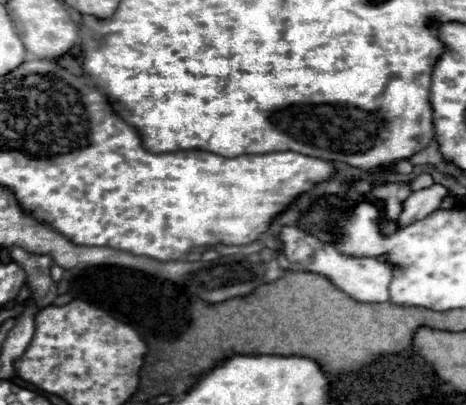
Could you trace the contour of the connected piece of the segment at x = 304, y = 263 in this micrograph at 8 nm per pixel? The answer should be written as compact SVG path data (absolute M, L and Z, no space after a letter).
M294 226L282 228L282 240L284 240L284 254L296 270L322 274L328 280L332 280L340 290L344 290L346 294L350 294L354 300L360 300L360 302L386 302L388 300L392 266L388 266L386 262L378 262L374 258L352 258L352 256L340 254L332 244L322 242L316 236Z

